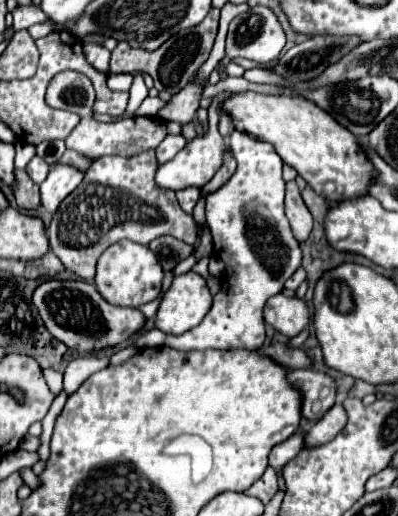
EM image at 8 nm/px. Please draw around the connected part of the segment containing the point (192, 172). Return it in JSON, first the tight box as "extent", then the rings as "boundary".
{"extent":[155,95,231,190],"boundary":[[[216,95],[213,97],[212,103],[208,108],[209,130],[203,136],[197,136],[191,142],[187,142],[187,146],[175,158],[171,158],[169,162],[165,162],[165,164],[159,166],[155,182],[161,188],[167,188],[167,190],[183,190],[187,186],[203,188],[215,176],[215,172],[223,166],[223,156],[227,152],[231,152],[231,148],[227,146],[225,138],[219,134],[218,122],[220,115],[217,112],[218,102],[219,96]]]}

